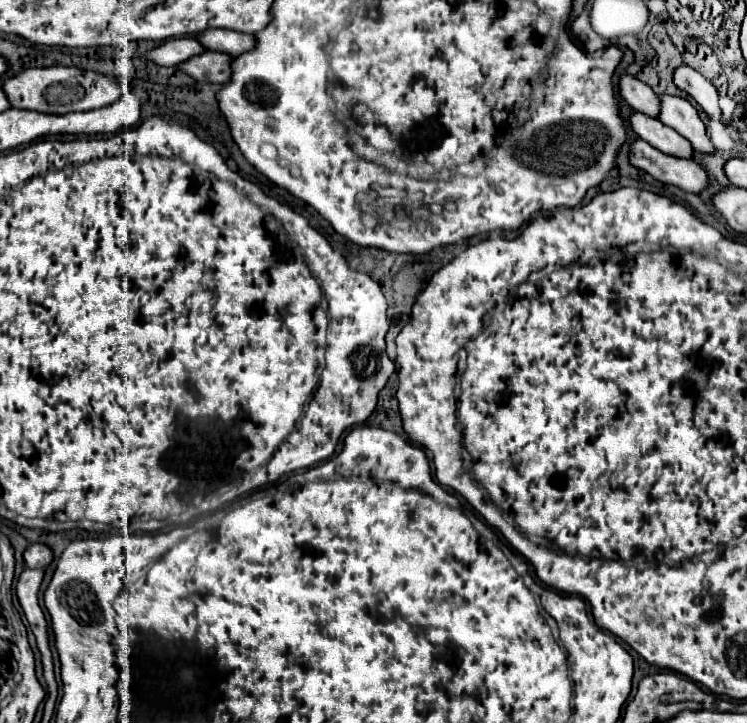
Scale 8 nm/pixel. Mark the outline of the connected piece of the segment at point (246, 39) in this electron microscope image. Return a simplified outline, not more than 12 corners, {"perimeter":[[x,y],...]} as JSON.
{"perimeter":[[211,28],[199,34],[206,50],[231,56],[249,52],[255,36]]}

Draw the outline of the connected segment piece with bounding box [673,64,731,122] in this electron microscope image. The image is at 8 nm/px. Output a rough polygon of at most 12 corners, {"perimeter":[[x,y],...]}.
{"perimeter":[[679,66],[675,86],[719,122],[719,110],[715,86],[695,68]]}

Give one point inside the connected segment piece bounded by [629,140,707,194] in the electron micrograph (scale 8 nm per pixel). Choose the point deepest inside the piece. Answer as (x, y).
(685, 174)

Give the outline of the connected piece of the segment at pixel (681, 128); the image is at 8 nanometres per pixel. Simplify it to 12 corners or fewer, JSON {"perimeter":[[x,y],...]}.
{"perimeter":[[659,96],[657,118],[699,152],[715,150],[697,108],[679,96]]}

